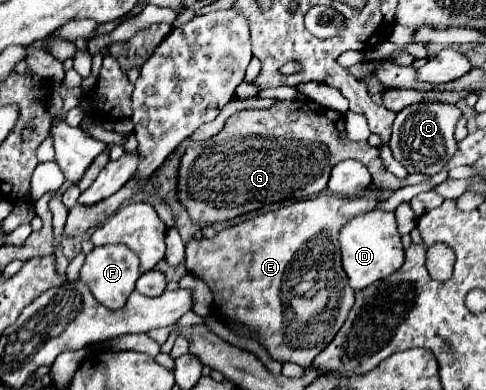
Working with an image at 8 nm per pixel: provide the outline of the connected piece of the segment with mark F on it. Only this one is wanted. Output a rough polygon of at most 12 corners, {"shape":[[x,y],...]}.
{"shape":[[124,245],[94,247],[80,279],[96,301],[120,309],[140,277]]}

